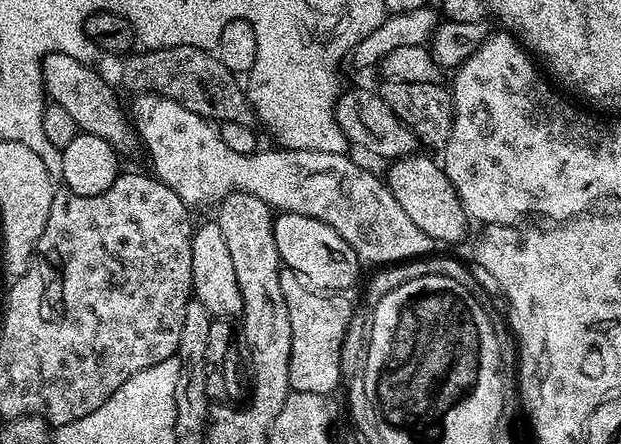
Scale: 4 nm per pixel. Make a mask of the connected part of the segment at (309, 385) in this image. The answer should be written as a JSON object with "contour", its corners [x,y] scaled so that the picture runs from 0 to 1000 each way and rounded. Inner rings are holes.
{"contour":[[[469,601],[449,613],[452,660],[465,696],[469,802],[465,858],[470,881],[533,890],[552,854],[552,770],[565,736],[565,682],[552,660],[528,660],[496,642]]]}

